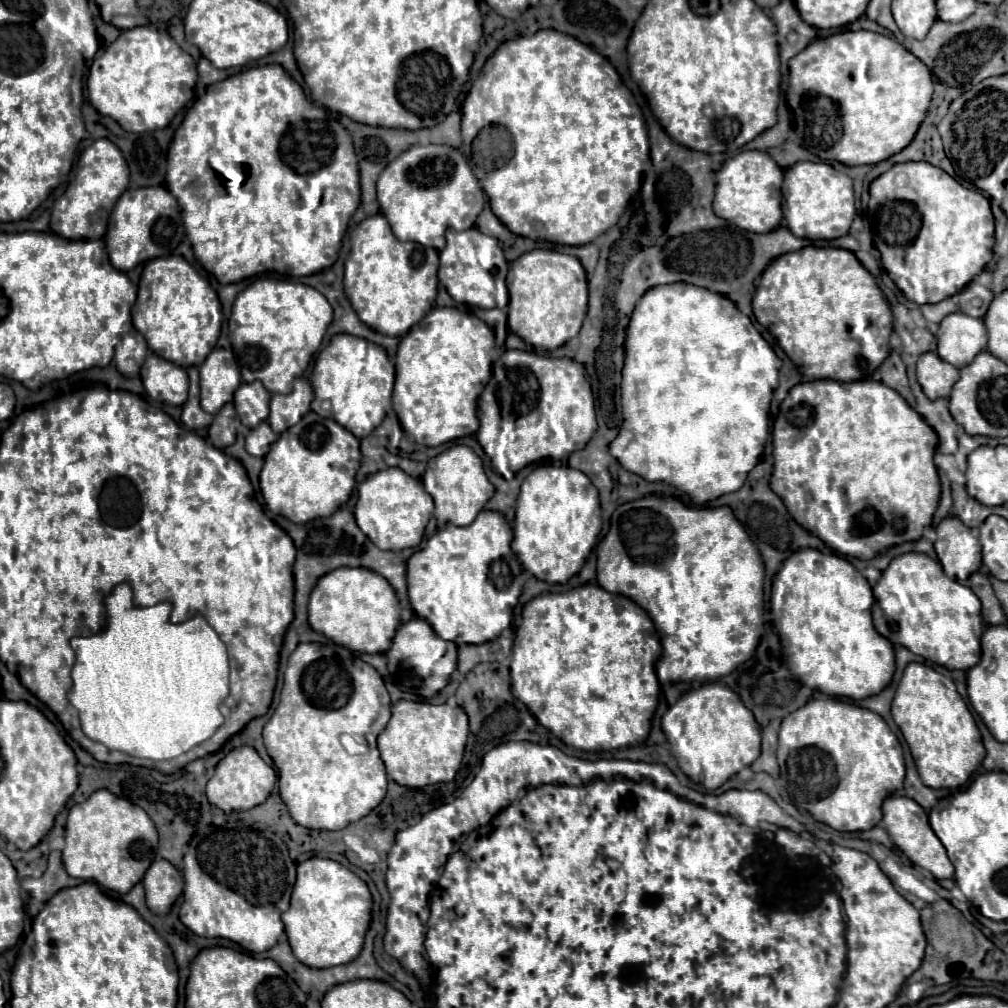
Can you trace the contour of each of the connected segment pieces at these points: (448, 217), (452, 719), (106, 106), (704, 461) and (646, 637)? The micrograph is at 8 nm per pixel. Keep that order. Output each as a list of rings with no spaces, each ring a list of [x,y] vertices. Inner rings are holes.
[[[413,145],[407,151],[403,151],[379,175],[377,199],[381,205],[381,213],[387,217],[399,241],[423,243],[425,247],[435,247],[439,251],[445,247],[445,237],[443,237],[445,231],[449,227],[457,231],[473,227],[477,215],[485,205],[485,193],[479,187],[479,181],[473,175],[471,165],[467,163],[467,159],[461,155],[459,149],[453,149],[449,145]]]
[[[401,699],[393,705],[391,721],[377,737],[377,747],[391,779],[399,785],[419,789],[425,785],[453,781],[463,759],[467,735],[469,723],[461,707]]]
[[[133,27],[119,35],[89,69],[87,91],[91,105],[113,117],[125,131],[143,133],[169,125],[175,113],[194,98],[196,62],[169,33],[151,27]]]
[[[671,283],[671,285],[657,285],[649,289],[637,303],[631,323],[627,327],[625,337],[625,367],[623,367],[623,381],[621,381],[621,405],[623,405],[623,427],[617,435],[617,439],[609,445],[609,451],[617,461],[627,469],[643,477],[645,481],[665,481],[687,495],[701,505],[711,499],[717,499],[725,493],[737,491],[745,479],[747,473],[755,467],[759,461],[765,441],[770,436],[769,419],[771,395],[777,387],[777,363],[781,367],[781,359],[777,359],[775,351],[769,347],[769,343],[761,337],[761,333],[753,327],[751,319],[743,315],[733,301],[729,301],[725,295],[707,291],[703,287],[695,287],[691,283]]]
[[[587,583],[567,593],[533,597],[523,607],[523,619],[515,631],[511,657],[513,695],[533,711],[543,727],[579,751],[609,751],[647,739],[659,699],[655,663],[661,655],[659,633],[647,611],[623,595]]]

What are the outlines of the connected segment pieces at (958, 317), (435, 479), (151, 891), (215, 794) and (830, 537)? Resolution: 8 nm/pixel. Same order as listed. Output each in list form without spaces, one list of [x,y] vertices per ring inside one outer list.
[[[951,313],[939,323],[937,355],[957,369],[971,363],[985,345],[987,331],[983,319],[975,319],[965,313]]]
[[[453,445],[439,453],[435,459],[429,459],[425,475],[423,475],[425,491],[435,501],[435,519],[443,523],[453,523],[459,527],[471,525],[475,515],[485,507],[489,497],[495,493],[495,487],[489,483],[483,461],[467,447],[467,445]]]
[[[155,859],[143,877],[147,907],[157,915],[167,915],[183,891],[183,875],[165,859]]]
[[[247,745],[235,747],[217,763],[213,777],[207,783],[207,799],[215,807],[223,809],[225,813],[251,809],[261,805],[269,797],[275,781],[277,781],[277,775],[273,767],[269,767],[253,747],[247,747]]]
[[[821,379],[821,381],[809,381],[809,383],[799,383],[795,385],[785,401],[781,403],[779,415],[773,423],[773,475],[771,475],[771,489],[783,499],[787,511],[791,517],[809,533],[825,541],[833,551],[845,555],[845,557],[857,557],[857,559],[873,559],[875,553],[905,543],[905,541],[915,541],[921,537],[923,527],[931,523],[933,513],[939,503],[939,475],[933,465],[933,453],[937,447],[937,433],[925,423],[925,419],[915,413],[907,401],[891,387],[871,381],[871,379],[861,379],[861,381],[851,381],[851,383],[841,383],[833,379]]]

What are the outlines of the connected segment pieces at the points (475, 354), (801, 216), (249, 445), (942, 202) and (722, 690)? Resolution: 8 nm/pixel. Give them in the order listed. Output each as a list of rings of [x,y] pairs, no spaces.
[[[433,307],[423,321],[399,341],[395,357],[393,409],[403,425],[403,431],[407,431],[421,445],[437,447],[445,441],[475,435],[479,429],[477,397],[485,389],[483,381],[489,381],[492,377],[491,365],[506,350],[507,309],[473,309],[473,313],[477,317],[455,307]]]
[[[799,161],[785,171],[783,181],[783,219],[795,237],[837,239],[847,235],[855,217],[853,181],[827,163]]]
[[[263,421],[259,427],[255,427],[255,429],[251,429],[251,431],[247,433],[245,449],[247,449],[247,453],[251,453],[251,455],[263,457],[263,455],[269,451],[269,447],[271,447],[271,443],[273,443],[275,439],[277,439],[277,435],[271,431],[269,423]]]
[[[899,163],[893,165],[889,171],[879,175],[869,187],[869,211],[875,207],[887,207],[887,203],[909,203],[921,213],[921,229],[917,231],[915,239],[909,245],[887,245],[885,241],[877,241],[877,249],[881,253],[881,265],[893,283],[903,291],[903,295],[917,303],[939,303],[957,291],[961,291],[975,275],[983,271],[983,267],[993,257],[993,243],[995,243],[995,227],[993,227],[993,213],[989,201],[971,189],[961,187],[951,175],[931,163]]]
[[[707,683],[683,693],[663,716],[662,729],[681,771],[707,789],[721,787],[731,775],[749,767],[761,751],[761,735],[755,717],[725,683]]]

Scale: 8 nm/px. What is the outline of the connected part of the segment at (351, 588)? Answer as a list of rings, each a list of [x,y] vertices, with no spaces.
[[[339,567],[317,581],[309,599],[309,625],[349,651],[385,653],[401,623],[399,611],[399,601],[387,579],[371,569]]]

